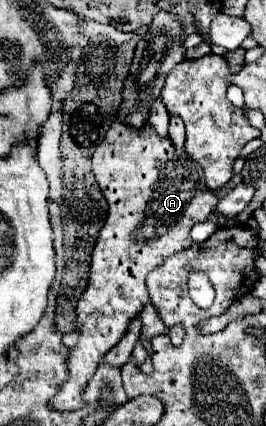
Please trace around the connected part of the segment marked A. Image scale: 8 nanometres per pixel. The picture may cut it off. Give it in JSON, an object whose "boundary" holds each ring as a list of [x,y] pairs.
{"boundary":[[[112,122],[112,126],[110,126],[110,130],[106,132],[106,136],[104,136],[104,140],[102,140],[102,144],[98,144],[98,148],[94,150],[94,154],[92,154],[92,172],[94,172],[94,176],[96,176],[96,182],[100,184],[100,188],[102,188],[102,192],[104,192],[104,196],[106,196],[106,200],[108,200],[108,218],[106,218],[106,224],[104,224],[104,228],[100,230],[100,236],[98,236],[98,242],[96,242],[96,246],[94,246],[94,252],[92,252],[92,264],[90,264],[90,278],[88,278],[88,288],[86,288],[86,292],[82,294],[82,298],[80,298],[80,302],[78,302],[78,308],[76,308],[76,312],[78,312],[78,316],[76,316],[76,322],[78,322],[78,330],[82,332],[80,334],[80,340],[78,340],[78,344],[70,350],[70,358],[68,358],[68,368],[70,368],[70,376],[68,376],[68,380],[62,384],[62,388],[60,388],[60,392],[56,394],[56,398],[52,400],[52,406],[56,408],[56,410],[78,410],[78,408],[82,408],[84,406],[84,402],[82,402],[82,390],[84,390],[84,386],[86,386],[86,382],[90,380],[90,376],[96,372],[96,366],[102,362],[102,358],[104,358],[104,354],[110,350],[110,348],[114,348],[116,346],[116,342],[120,342],[120,338],[124,336],[124,332],[126,332],[126,328],[128,328],[128,324],[130,324],[130,320],[146,306],[146,304],[150,304],[150,296],[148,296],[148,292],[146,292],[146,284],[144,284],[144,278],[148,276],[148,272],[152,272],[156,266],[160,266],[162,262],[164,262],[164,258],[168,258],[170,254],[174,254],[174,252],[180,252],[180,250],[184,250],[184,248],[188,248],[190,244],[192,244],[192,238],[190,238],[190,228],[194,226],[194,224],[198,224],[198,222],[204,222],[204,220],[208,220],[208,216],[214,212],[214,206],[218,204],[218,196],[206,186],[206,182],[204,182],[204,174],[202,174],[202,168],[198,166],[198,162],[194,162],[192,158],[188,158],[186,156],[186,152],[184,150],[176,150],[174,148],[174,144],[172,144],[172,140],[168,138],[168,136],[158,136],[156,132],[154,132],[154,128],[150,128],[150,126],[144,126],[142,130],[134,130],[130,124],[122,124],[122,122]]]}

